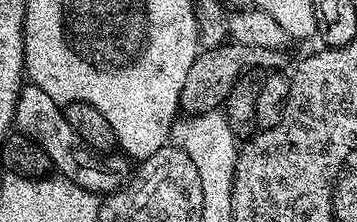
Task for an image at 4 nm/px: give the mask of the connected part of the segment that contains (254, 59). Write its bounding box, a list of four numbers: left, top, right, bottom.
[180,41,286,113]

